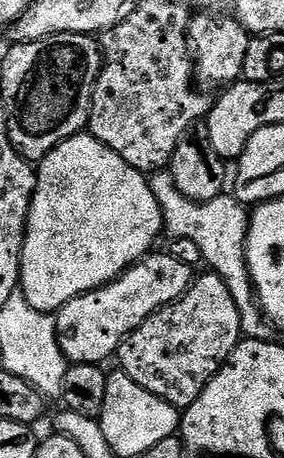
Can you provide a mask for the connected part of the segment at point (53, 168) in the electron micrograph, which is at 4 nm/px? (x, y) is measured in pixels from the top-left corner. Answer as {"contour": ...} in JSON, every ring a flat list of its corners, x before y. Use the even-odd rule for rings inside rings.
{"contour":[[89,131,77,132,72,138,60,142,60,146,53,148,37,165,34,197,30,203,30,213,26,219,26,237,22,247,21,294,28,302,28,306,41,312,57,313,58,309,64,307,68,302,72,302,78,296,83,296,85,292,91,292,112,283,116,277,127,272,133,264,150,255,152,249,157,245,154,243,157,242,158,235,161,237,163,232,160,202,156,202,156,194,152,194,152,186,147,173,128,166,128,162,124,162,124,158,120,158,120,154,116,154,116,150,108,150,108,146,104,146,104,142,100,142,95,136,90,135]]}

